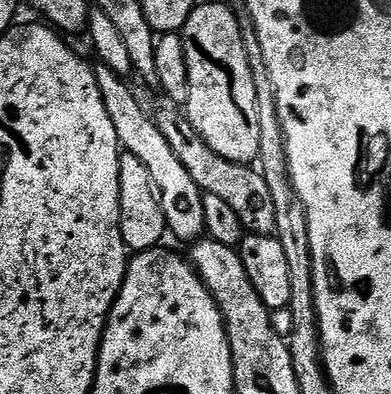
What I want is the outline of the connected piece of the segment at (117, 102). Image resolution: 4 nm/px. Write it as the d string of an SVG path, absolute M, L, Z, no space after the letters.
M98 62L97 66L101 71L93 67L93 72L99 85L99 93L103 93L103 105L107 105L107 113L111 117L111 125L115 125L117 140L121 142L122 148L128 154L139 157L143 165L147 165L147 173L151 173L154 183L157 184L157 194L161 196L161 208L166 220L177 223L189 223L194 219L197 225L203 224L204 194L201 187L187 173L175 152L168 144L167 138L160 132L156 118L152 114L145 112L143 104L137 100L137 95L128 87L126 80L115 73L115 69L109 68L107 64Z

